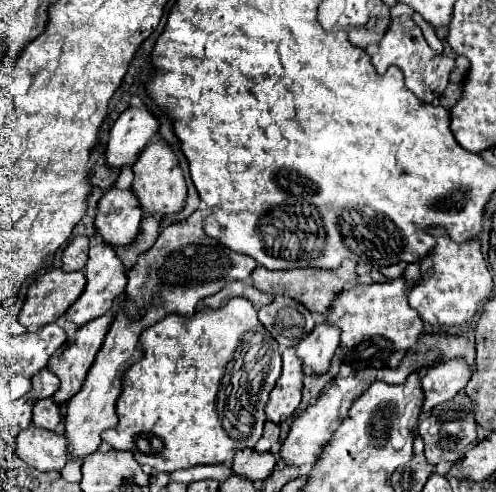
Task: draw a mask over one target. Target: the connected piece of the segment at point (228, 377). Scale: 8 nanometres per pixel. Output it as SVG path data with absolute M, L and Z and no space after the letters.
M235 297L226 306L218 308L218 310L202 308L202 310L196 310L196 314L192 314L192 316L168 314L168 316L164 316L162 320L158 320L156 324L152 324L150 328L146 328L142 332L140 348L144 352L142 360L132 364L130 370L126 370L126 374L122 376L122 390L120 390L120 396L116 400L118 426L102 432L102 440L104 442L108 442L116 450L132 452L138 464L148 464L148 466L156 468L158 472L168 472L168 474L174 472L174 470L184 470L184 468L192 468L192 466L200 466L200 464L222 464L222 462L230 464L238 450L254 448L254 444L262 436L262 428L264 428L264 422L266 422L264 406L268 402L270 390L274 388L274 382L280 376L282 362L280 362L278 342L274 342L274 338L270 338L270 334L266 334L266 328L260 324L252 302L246 302L246 298Z

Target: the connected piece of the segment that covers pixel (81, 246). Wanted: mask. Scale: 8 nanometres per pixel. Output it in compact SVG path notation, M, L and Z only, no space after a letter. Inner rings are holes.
M76 236L64 250L62 256L64 262L64 270L66 272L76 272L76 270L84 270L86 262L88 262L88 238L86 236Z

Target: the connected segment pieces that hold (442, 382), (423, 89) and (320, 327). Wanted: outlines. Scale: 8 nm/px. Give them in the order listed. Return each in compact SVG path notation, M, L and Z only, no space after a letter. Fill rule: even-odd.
M462 358L446 360L430 368L422 376L422 390L424 390L422 414L430 414L434 406L454 398L454 394L458 394L466 386L470 376L472 370L466 366Z
M396 16L392 18L392 24L380 42L378 52L372 56L372 64L376 72L386 72L390 64L398 66L404 72L406 86L424 102L434 102L434 98L442 96L444 88L448 86L450 72L456 68L456 60L448 56L438 56L424 40L420 26L410 16Z
M326 322L316 324L314 330L296 346L298 358L304 362L308 372L326 374L330 360L340 344L340 330Z

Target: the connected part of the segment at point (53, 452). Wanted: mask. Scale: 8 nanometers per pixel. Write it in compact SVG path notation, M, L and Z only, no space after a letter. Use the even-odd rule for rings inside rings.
M28 426L18 434L18 456L32 468L40 472L62 470L68 462L64 436L42 430L38 426Z

